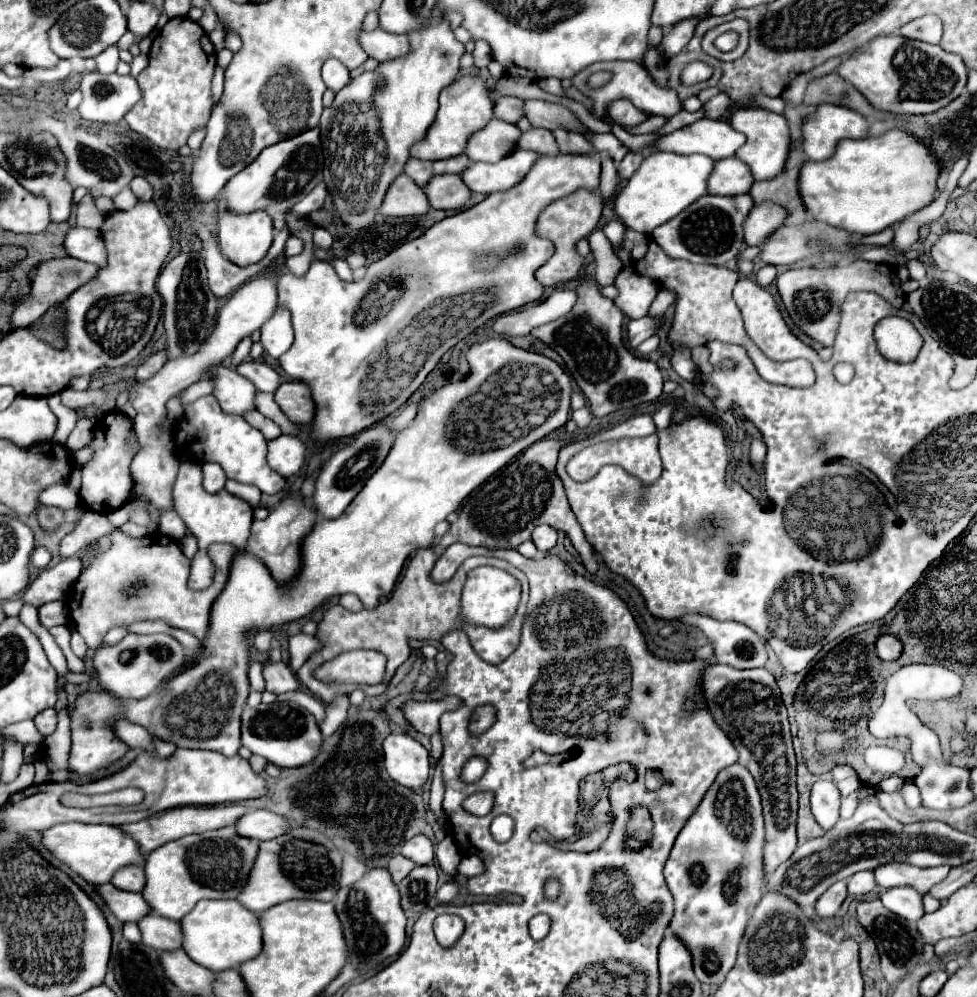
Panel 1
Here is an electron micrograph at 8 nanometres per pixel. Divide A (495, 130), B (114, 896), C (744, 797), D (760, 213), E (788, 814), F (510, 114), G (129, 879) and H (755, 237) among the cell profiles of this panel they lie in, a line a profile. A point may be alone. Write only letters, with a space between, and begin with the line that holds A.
A
B
C
D H
E
F
G

